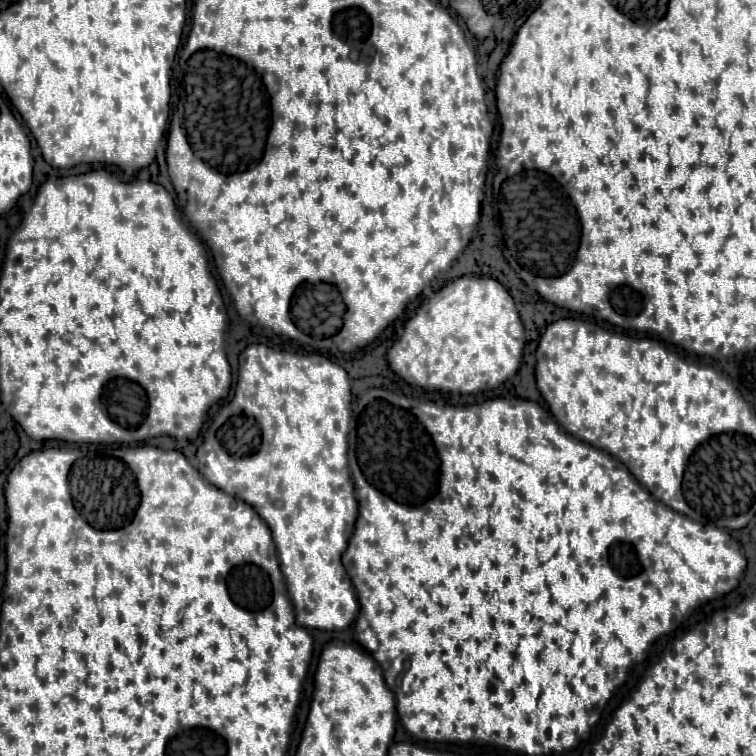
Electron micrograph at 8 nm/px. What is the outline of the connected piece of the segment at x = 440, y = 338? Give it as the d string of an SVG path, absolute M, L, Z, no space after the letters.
M460 277L442 287L432 299L425 300L405 321L402 337L388 351L388 363L390 369L412 387L474 395L494 389L516 375L524 343L524 325L510 293L490 277Z

